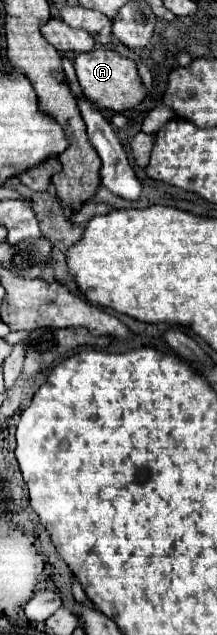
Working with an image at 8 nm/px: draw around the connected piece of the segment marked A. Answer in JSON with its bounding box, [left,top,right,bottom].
[74,49,146,113]

